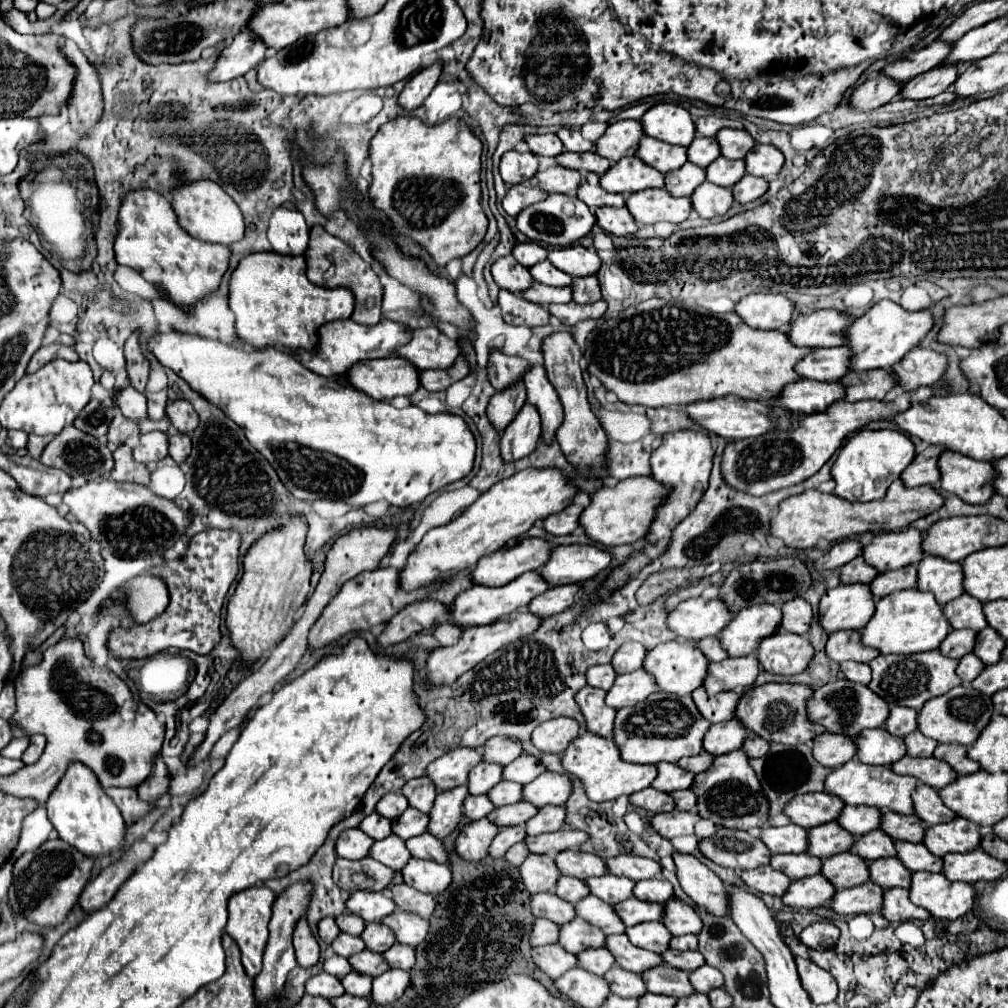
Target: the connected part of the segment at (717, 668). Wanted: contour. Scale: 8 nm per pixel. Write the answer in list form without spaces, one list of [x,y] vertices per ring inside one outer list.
[[[752,654],[744,658],[726,658],[722,662],[708,666],[704,688],[708,694],[746,688],[754,684],[758,672],[760,672],[758,660]]]

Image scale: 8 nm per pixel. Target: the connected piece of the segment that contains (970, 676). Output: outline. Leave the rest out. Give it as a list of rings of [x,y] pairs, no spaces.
[[[966,654],[964,658],[960,658],[956,674],[960,676],[962,682],[972,682],[982,672],[982,668],[984,668],[984,664],[974,654]]]

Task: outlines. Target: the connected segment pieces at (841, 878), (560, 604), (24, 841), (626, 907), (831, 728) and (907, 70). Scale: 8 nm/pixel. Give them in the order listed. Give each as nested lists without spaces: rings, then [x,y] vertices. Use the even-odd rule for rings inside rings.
[[[850,852],[848,854],[836,854],[836,856],[822,860],[820,874],[838,890],[868,882],[866,860],[862,860]]]
[[[580,584],[550,588],[550,590],[546,590],[546,594],[540,594],[538,598],[534,598],[534,602],[530,602],[528,610],[534,610],[534,614],[538,614],[540,618],[564,612],[566,608],[570,608],[576,602],[576,594],[580,588],[582,588]]]
[[[38,808],[34,810],[32,814],[28,814],[24,818],[24,824],[22,824],[22,836],[20,836],[20,844],[18,848],[12,852],[12,860],[16,862],[18,858],[22,858],[26,852],[34,852],[38,850],[50,836],[52,832],[52,824],[46,816],[46,810],[44,808]]]
[[[630,898],[614,906],[614,912],[624,922],[624,926],[634,926],[648,920],[662,918],[662,904],[656,902],[642,902],[638,898]]]
[[[846,678],[828,682],[820,688],[814,688],[810,700],[806,702],[806,710],[808,710],[808,718],[820,726],[826,728],[826,732],[832,734],[846,734],[850,738],[858,736],[862,730],[866,728],[880,728],[884,726],[886,718],[888,718],[888,706],[886,702],[882,702],[882,698],[878,698],[868,686],[864,684],[854,684]],[[836,688],[842,688],[836,694]]]
[[[936,40],[932,42],[930,46],[926,46],[924,50],[918,50],[918,52],[910,52],[906,58],[902,60],[896,60],[892,64],[886,64],[880,74],[892,78],[894,82],[902,84],[902,82],[908,82],[912,78],[916,78],[918,74],[924,74],[932,68],[936,68],[944,58],[946,54],[950,52],[950,44],[942,42],[942,40]]]

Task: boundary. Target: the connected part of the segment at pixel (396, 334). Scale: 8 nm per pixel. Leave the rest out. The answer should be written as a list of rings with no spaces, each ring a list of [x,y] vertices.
[[[386,318],[374,326],[356,324],[354,320],[336,320],[330,324],[324,324],[318,334],[320,334],[320,344],[316,352],[298,352],[296,356],[306,368],[316,370],[316,374],[322,374],[322,376],[346,374],[350,366],[354,366],[356,362],[392,356],[400,346],[404,346],[412,338],[410,326],[394,320],[386,320]]]

